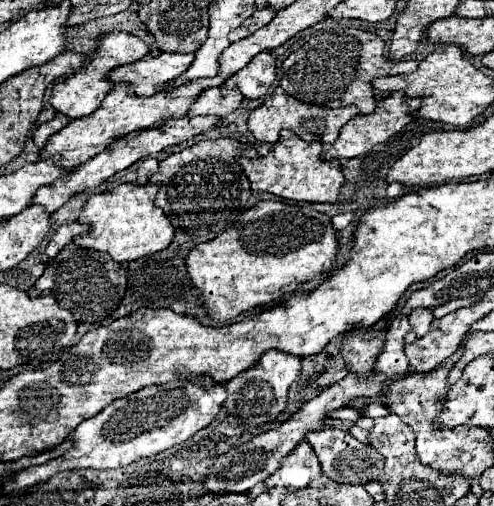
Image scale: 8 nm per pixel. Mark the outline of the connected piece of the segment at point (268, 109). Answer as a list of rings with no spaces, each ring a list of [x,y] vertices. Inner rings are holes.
[[[277,86],[273,90],[273,94],[259,106],[255,108],[251,114],[249,114],[249,132],[261,140],[261,142],[277,142],[279,138],[279,132],[283,128],[287,130],[293,130],[299,138],[305,138],[307,142],[325,142],[325,144],[333,144],[337,140],[337,134],[339,130],[353,118],[357,116],[359,110],[355,106],[345,106],[345,108],[337,108],[337,110],[331,110],[331,108],[321,108],[321,106],[313,106],[313,104],[305,104],[293,96],[289,96],[281,86]]]

